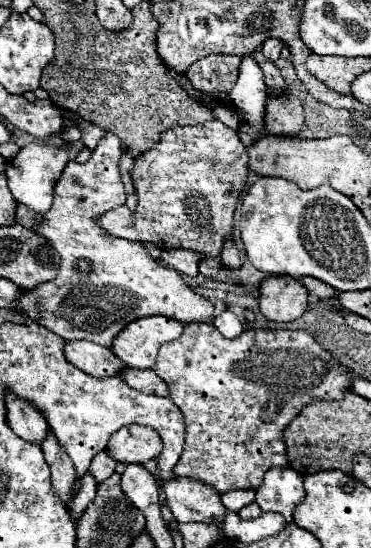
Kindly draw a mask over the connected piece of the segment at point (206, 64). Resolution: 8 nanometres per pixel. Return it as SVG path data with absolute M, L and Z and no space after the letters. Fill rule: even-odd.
M210 54L210 56L204 56L198 62L194 62L186 70L186 76L196 90L212 94L218 104L230 108L228 92L236 84L240 62L242 62L240 56Z

